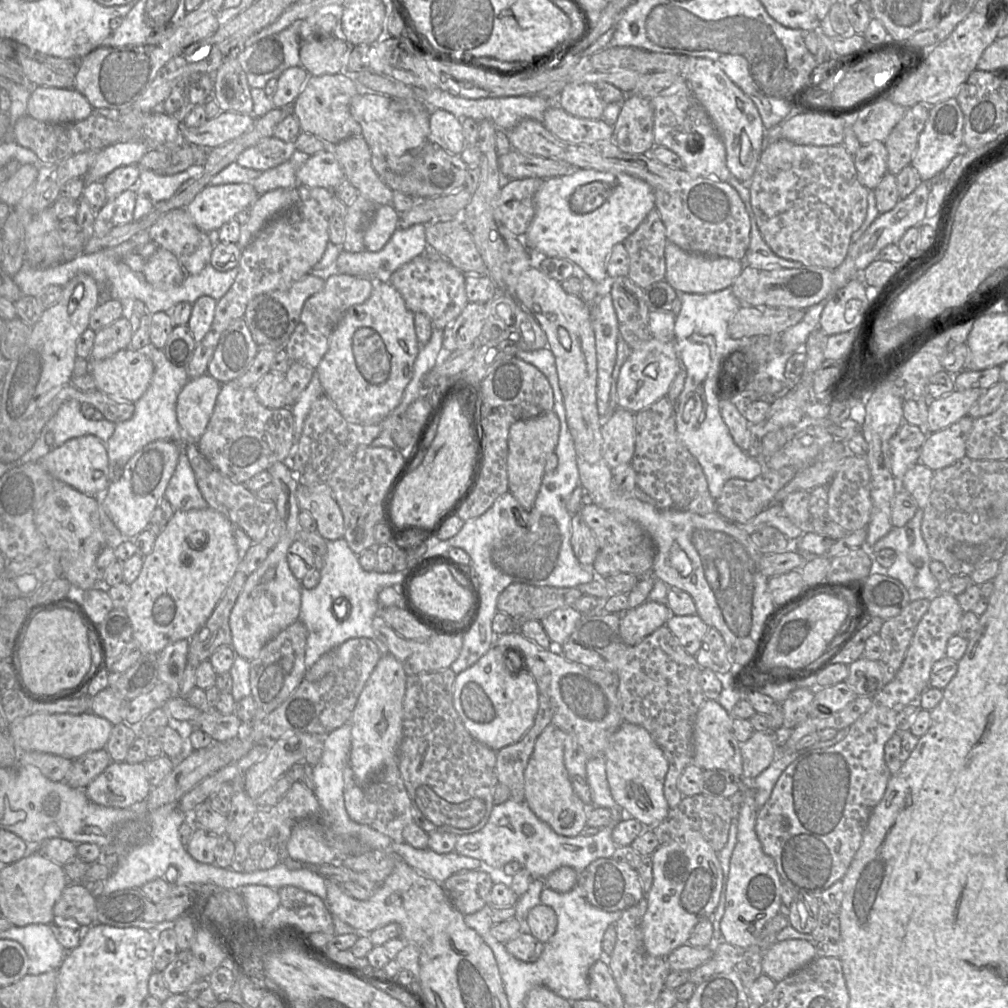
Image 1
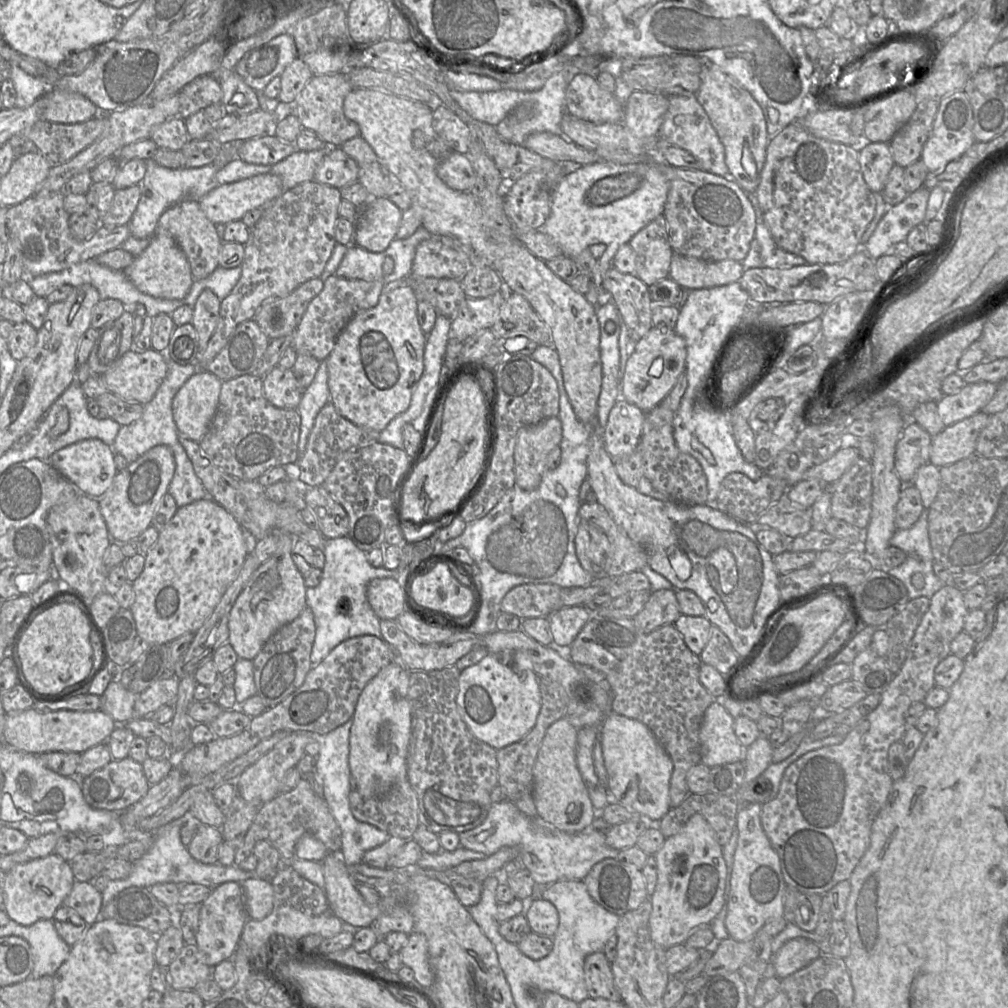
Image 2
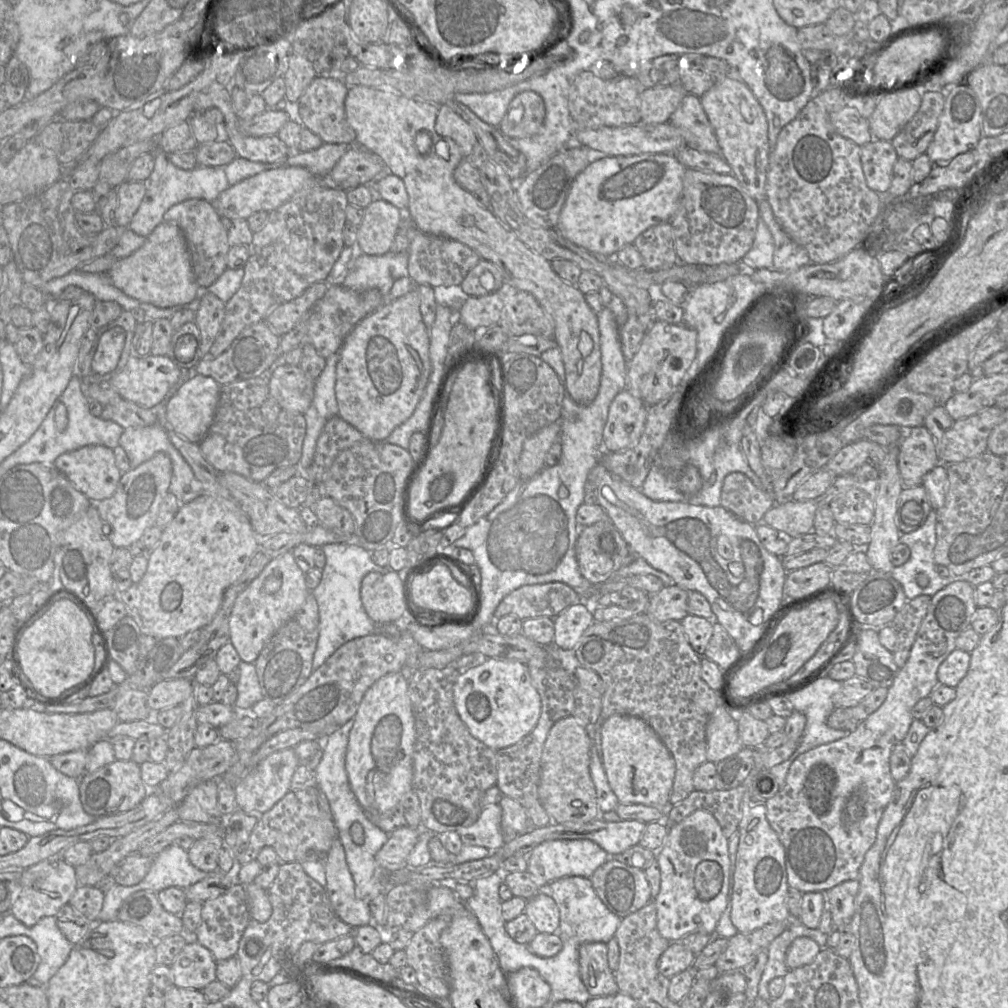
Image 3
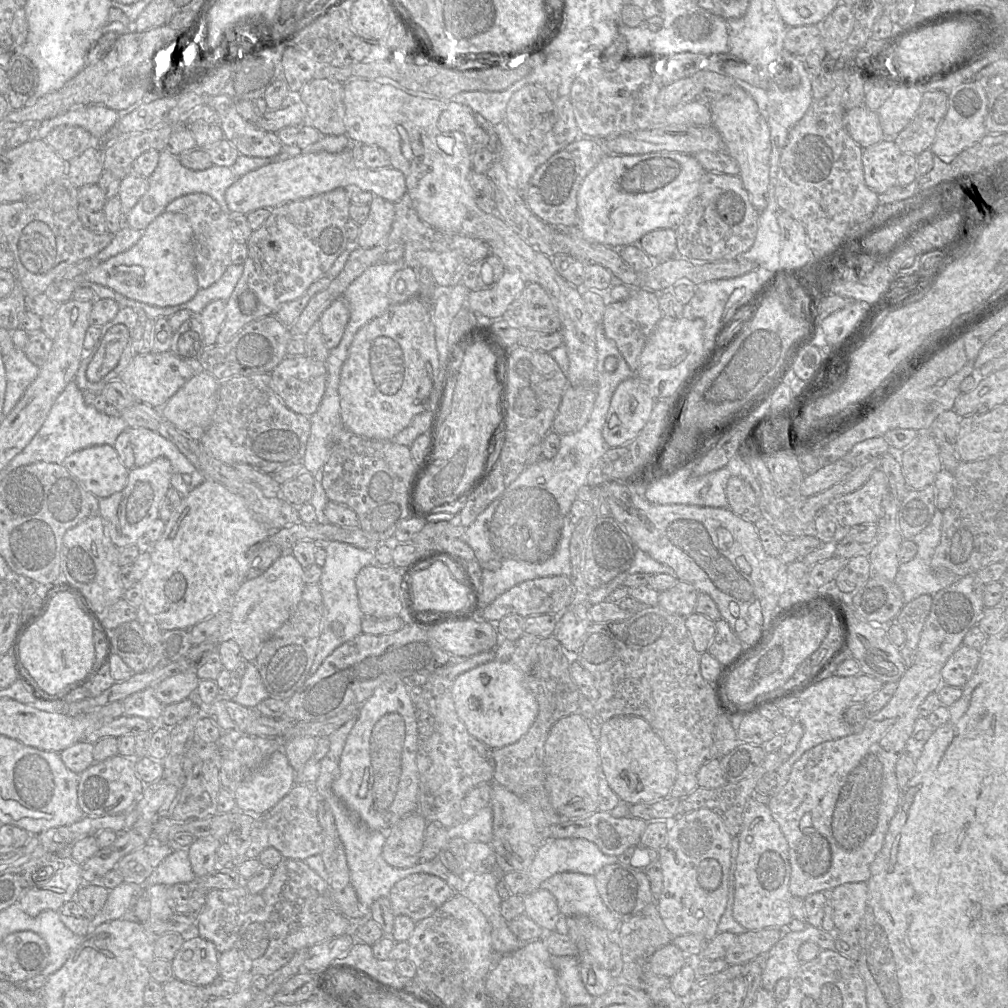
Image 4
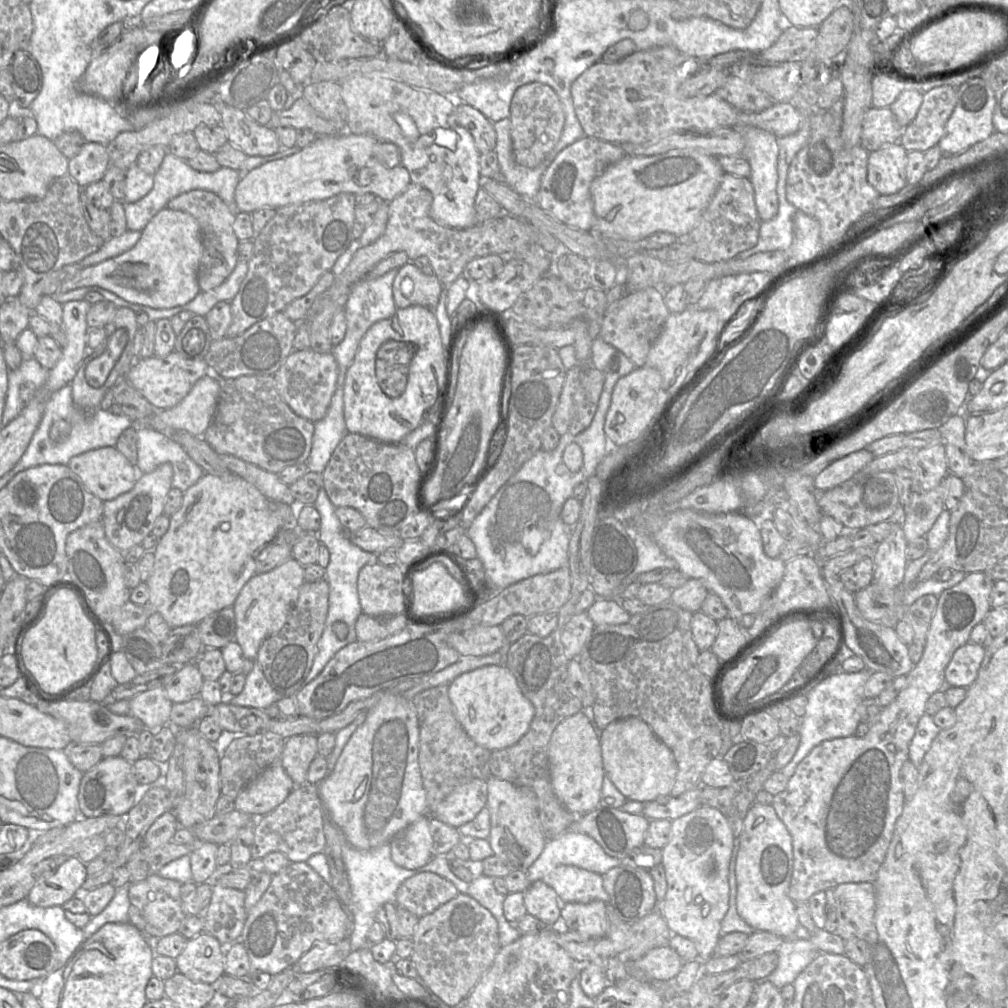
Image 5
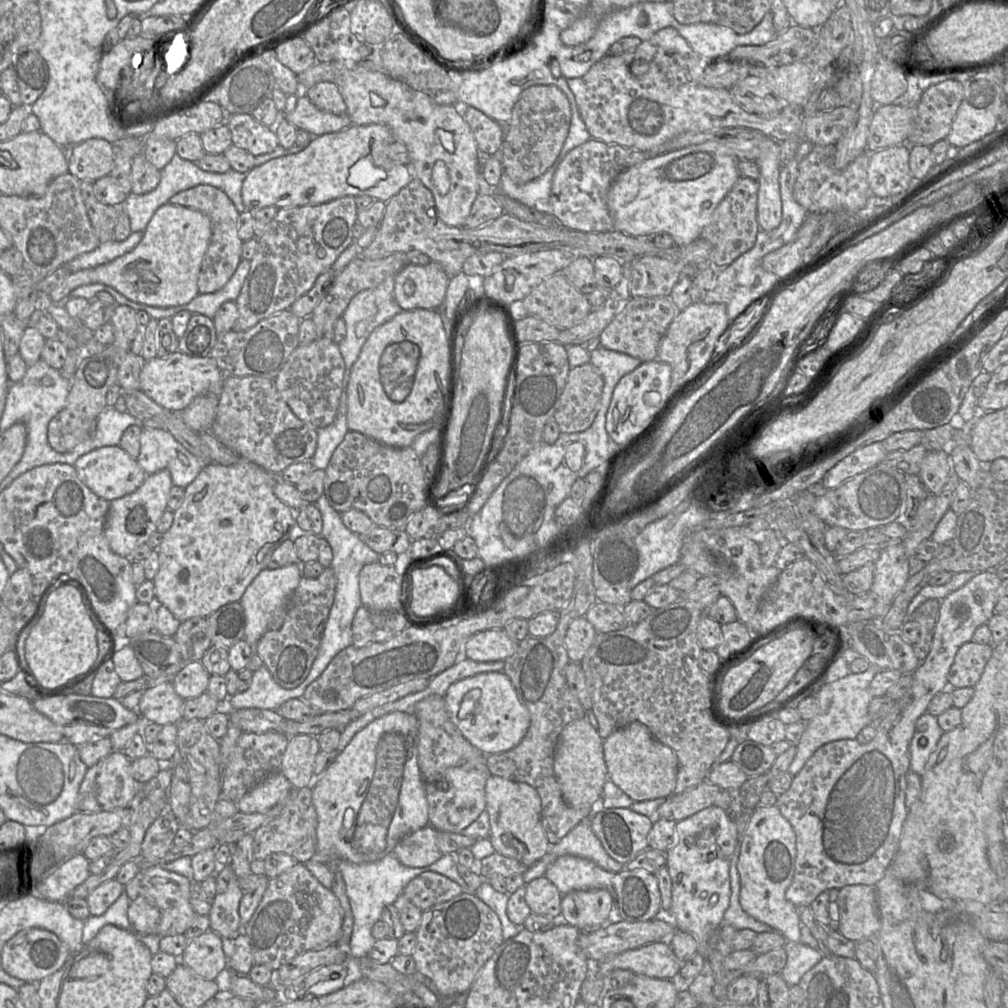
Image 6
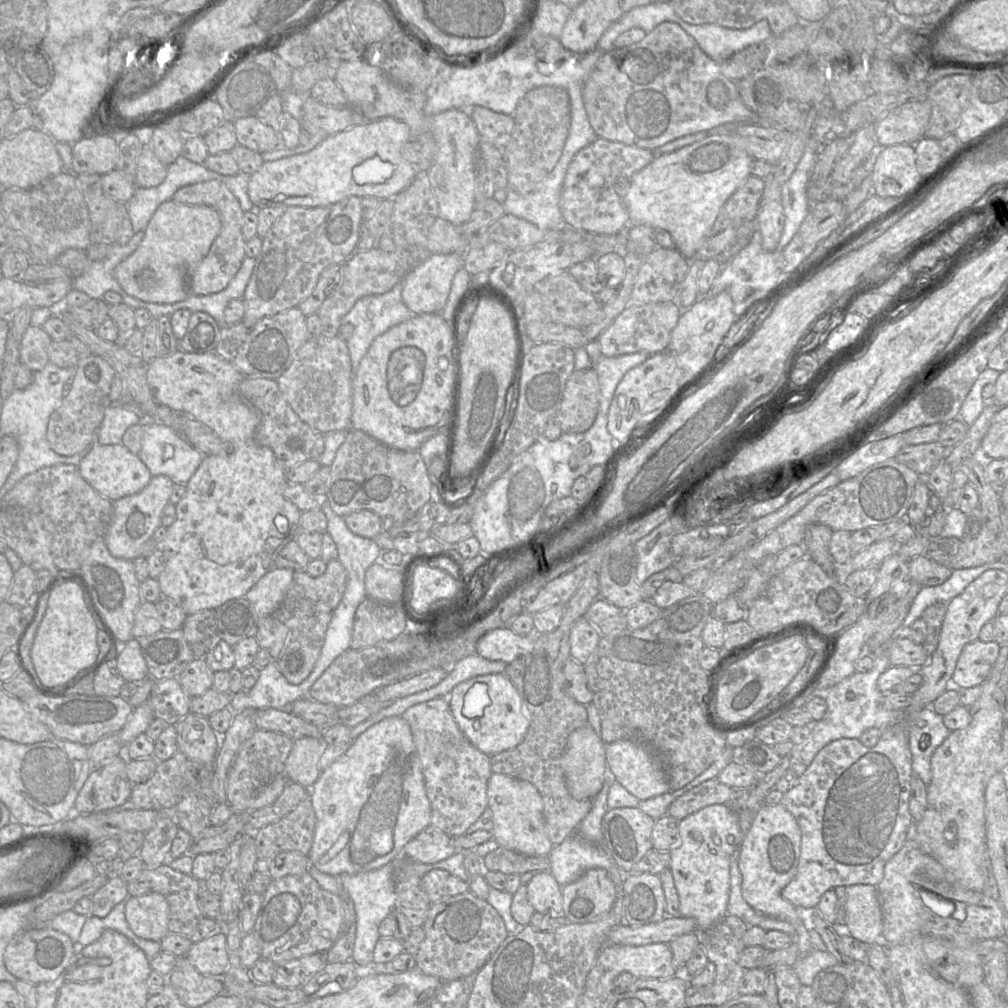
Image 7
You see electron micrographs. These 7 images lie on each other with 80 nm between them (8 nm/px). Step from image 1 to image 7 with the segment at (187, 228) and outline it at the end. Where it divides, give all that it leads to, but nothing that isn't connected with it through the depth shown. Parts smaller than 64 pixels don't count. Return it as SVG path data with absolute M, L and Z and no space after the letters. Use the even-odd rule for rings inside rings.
M209 180L184 186L177 190L171 200L187 205L206 205L218 211L221 218L221 230L213 241L207 255L194 269L190 277L190 293L209 295L225 289L241 267L245 255L246 241L242 234L243 214L238 199L221 181Z

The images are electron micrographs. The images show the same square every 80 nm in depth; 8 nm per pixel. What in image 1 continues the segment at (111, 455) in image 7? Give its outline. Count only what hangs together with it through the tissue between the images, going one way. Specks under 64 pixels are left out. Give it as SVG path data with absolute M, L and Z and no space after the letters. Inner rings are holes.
M94 435L72 438L43 456L38 463L56 480L98 500L109 486L110 463L106 442Z

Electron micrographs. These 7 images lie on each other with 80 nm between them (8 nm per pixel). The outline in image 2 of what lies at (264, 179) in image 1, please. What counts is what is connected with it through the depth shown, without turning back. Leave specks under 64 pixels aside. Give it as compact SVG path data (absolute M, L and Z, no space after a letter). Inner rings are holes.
M325 146L312 151L296 150L285 159L273 164L269 173L281 178L285 191L302 182L312 181L317 167L331 148L337 147Z

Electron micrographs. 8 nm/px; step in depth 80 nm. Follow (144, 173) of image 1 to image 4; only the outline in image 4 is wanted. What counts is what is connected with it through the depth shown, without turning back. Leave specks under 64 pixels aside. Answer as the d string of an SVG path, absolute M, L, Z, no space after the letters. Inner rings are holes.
M161 150L158 165L148 177L149 188L126 214L125 225L144 231L156 217L166 210L170 202L178 197L193 193L205 193L211 196L220 205L222 211L230 218L231 215L239 213L229 210L225 201L225 192L236 180L237 177L230 167L212 165L205 170L191 170L180 163L178 156L171 154L167 150Z

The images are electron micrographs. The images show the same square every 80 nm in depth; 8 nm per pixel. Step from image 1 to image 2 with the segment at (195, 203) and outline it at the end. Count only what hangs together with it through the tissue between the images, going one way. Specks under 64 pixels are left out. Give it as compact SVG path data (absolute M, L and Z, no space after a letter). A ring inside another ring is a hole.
M262 173L239 181L219 184L199 200L206 217L214 224L227 224L241 220L252 209L265 207L285 192L280 177L272 173Z

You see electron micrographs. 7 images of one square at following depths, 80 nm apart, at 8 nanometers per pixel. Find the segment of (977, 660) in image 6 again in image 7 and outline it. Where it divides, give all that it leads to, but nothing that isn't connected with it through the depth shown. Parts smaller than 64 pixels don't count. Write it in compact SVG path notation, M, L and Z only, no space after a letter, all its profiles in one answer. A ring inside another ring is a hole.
M974 640L963 648L951 679L961 688L982 685L996 662L1000 644Z

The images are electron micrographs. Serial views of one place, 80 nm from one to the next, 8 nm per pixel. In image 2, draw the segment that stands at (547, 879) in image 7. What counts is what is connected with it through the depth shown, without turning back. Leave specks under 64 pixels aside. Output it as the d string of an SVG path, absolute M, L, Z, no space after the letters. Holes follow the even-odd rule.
M543 898L533 900L526 906L524 916L533 933L551 938L556 934L559 926L559 915L551 902Z

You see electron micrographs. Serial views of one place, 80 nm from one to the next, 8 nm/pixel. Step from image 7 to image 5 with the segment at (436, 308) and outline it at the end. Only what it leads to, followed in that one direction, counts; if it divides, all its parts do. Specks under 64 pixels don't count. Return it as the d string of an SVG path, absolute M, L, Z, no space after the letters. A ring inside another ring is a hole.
M412 262L400 267L393 281L393 299L397 308L422 305L433 309L444 285L435 274L424 274Z

